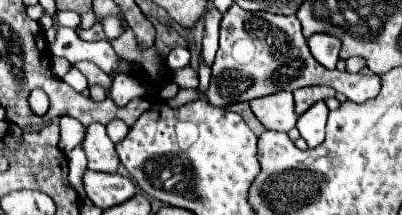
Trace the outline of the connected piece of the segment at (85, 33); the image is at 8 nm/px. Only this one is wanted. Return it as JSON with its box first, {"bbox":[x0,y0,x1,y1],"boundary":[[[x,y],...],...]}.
{"bbox":[77,20,105,40],"boundary":[[[97,20],[89,30],[77,30],[77,36],[81,40],[105,40],[105,32],[103,32],[103,24],[101,20]]]}

